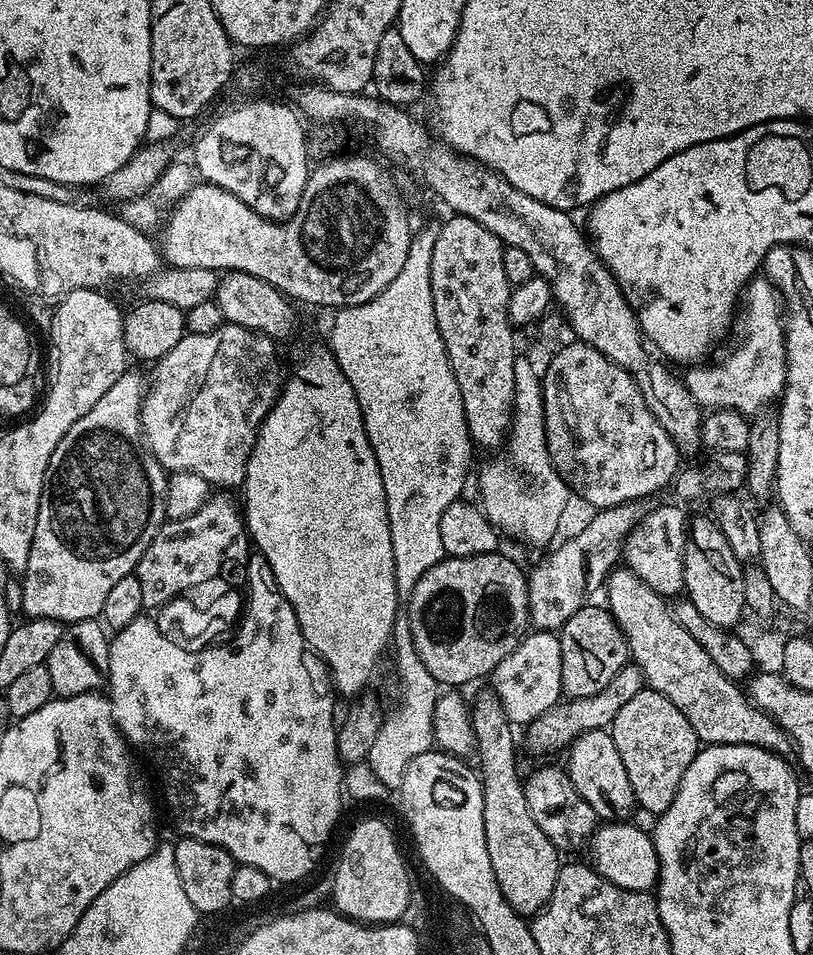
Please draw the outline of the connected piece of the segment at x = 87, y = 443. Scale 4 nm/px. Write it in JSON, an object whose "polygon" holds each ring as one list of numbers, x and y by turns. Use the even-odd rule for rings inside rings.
{"polygon":[[126,370,123,372,118,378,118,382,114,382,114,386,110,386,110,390,106,390,106,394,102,394,102,398,98,398,98,402,94,402,92,409,82,418,78,418,78,422,74,422,74,426,70,426,70,430,66,430,62,442,54,450,54,454,50,458,48,469,46,470,46,478,44,479,44,493,38,506,38,522,34,530,34,542,30,542,30,558,26,562,22,573,24,589,20,592,20,600,24,603,23,615,25,617,37,616,38,618,59,620,65,626,77,624,83,620,97,619,100,616,102,606,106,606,106,598,110,594,110,589,121,578,126,578,135,573,137,562,142,558,142,554,146,554,146,546,150,546,154,534,158,534,158,530,166,522,168,481,170,476,166,469,160,465,156,456,146,455,140,426,140,411,142,410,142,402,146,391,146,376,145,373,143,376,140,372,132,371]]}

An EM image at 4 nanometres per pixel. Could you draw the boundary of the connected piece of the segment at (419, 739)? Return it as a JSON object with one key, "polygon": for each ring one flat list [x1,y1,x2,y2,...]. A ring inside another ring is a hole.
{"polygon":[[400,634,394,640,394,652,396,648,396,676,400,679,400,701,392,713,388,712,383,717,383,724,378,730,378,736,374,740,374,746,370,748,366,762,374,774,378,774,378,782,386,790,398,790,402,786,402,778,414,758,418,754,426,754,434,748,434,706,438,695,438,685,434,674,422,666,422,658,418,658,418,652,414,650,414,642,409,640,407,635]]}

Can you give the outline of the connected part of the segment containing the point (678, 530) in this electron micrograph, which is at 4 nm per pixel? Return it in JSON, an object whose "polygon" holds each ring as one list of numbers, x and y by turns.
{"polygon":[[668,504,645,513,643,521,629,532,622,545,625,567,642,578,656,593,665,598,683,591,684,552,687,544,688,516,679,505]]}

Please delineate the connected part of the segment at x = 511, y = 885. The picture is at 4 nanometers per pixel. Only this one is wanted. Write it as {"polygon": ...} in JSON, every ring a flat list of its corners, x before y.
{"polygon":[[485,690,470,700,472,729,476,739,475,755,480,755,478,775,484,783,482,814,486,830,486,850,490,850,490,866,494,866,494,878,516,912,530,916,547,904,553,893,557,871,561,866,559,849,530,814,522,783,522,774,516,769,516,736,502,702,495,692]]}

